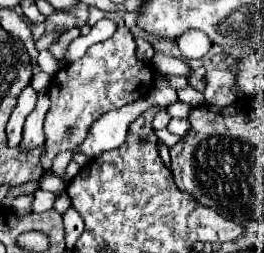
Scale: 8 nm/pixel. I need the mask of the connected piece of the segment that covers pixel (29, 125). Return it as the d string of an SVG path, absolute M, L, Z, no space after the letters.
M41 91L35 111L33 111L33 113L27 117L27 121L25 121L21 145L25 145L25 147L35 147L35 145L39 145L39 143L45 139L45 135L43 135L43 119L45 119L47 109L49 109L49 95L47 95L47 91Z

